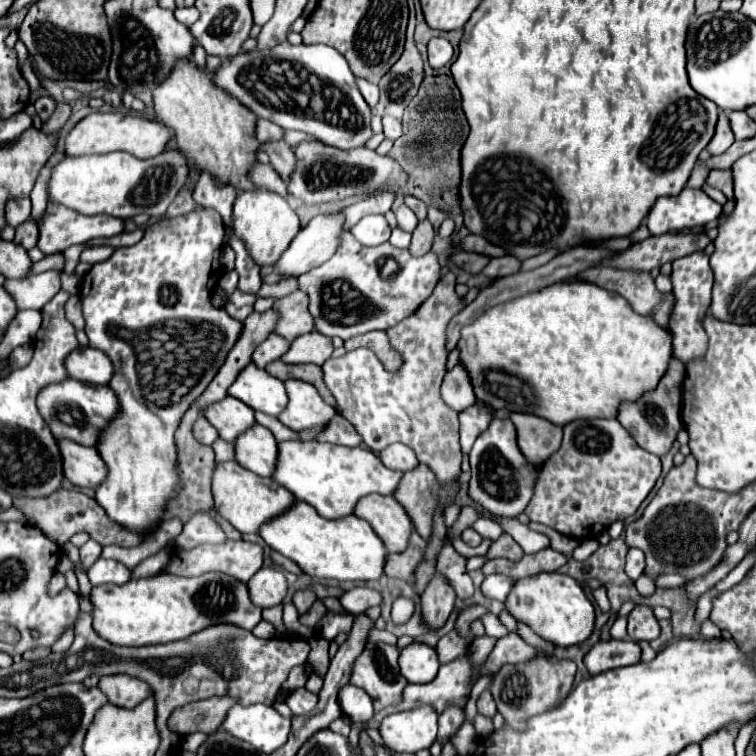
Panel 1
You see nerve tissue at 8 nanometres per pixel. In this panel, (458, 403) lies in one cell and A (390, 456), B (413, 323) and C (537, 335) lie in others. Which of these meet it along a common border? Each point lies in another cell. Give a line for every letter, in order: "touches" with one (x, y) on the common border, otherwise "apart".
A: apart
B: touches (441, 397)
C: touches (469, 379)

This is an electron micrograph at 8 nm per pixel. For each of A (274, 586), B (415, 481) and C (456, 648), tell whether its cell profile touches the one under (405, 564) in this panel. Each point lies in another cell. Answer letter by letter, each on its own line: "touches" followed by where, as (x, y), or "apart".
A: apart
B: touches (420, 535)
C: apart

